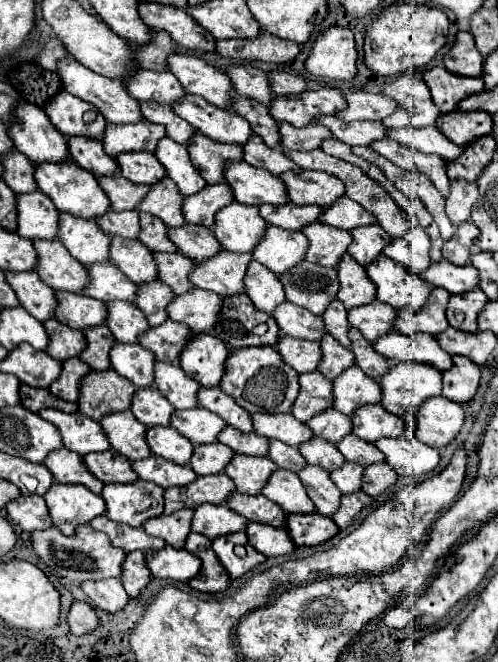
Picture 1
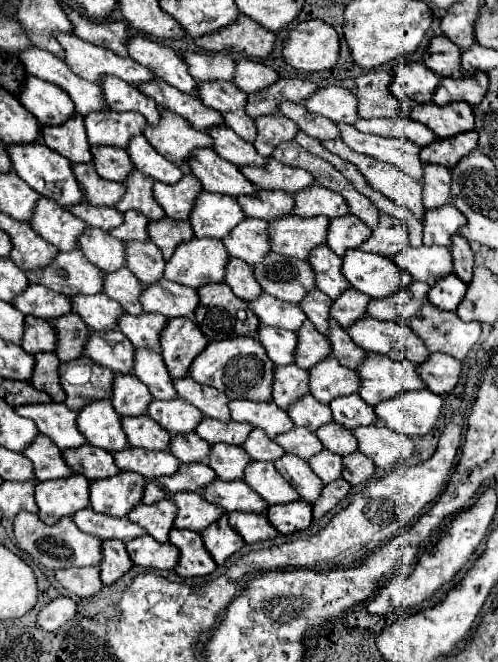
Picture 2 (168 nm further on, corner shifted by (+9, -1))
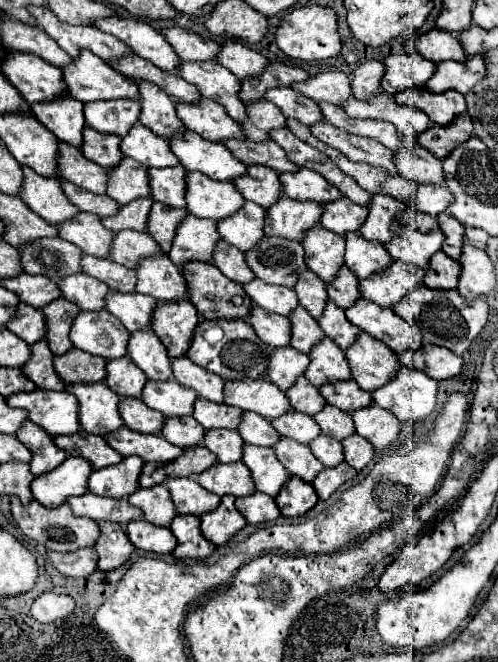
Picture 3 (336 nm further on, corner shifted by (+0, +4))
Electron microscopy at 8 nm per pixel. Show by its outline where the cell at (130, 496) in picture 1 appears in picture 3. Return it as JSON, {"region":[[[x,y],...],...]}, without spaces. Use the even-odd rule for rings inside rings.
{"region":[[[124,457],[118,465],[114,467],[104,467],[98,471],[92,471],[88,479],[88,489],[94,495],[100,497],[112,497],[112,499],[122,499],[130,497],[132,493],[138,491],[140,483],[140,473],[142,473],[144,461],[134,457]]]}

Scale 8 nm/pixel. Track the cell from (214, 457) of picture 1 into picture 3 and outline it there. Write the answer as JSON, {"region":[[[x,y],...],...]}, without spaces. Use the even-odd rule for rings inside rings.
{"region":[[[192,417],[166,419],[166,427],[164,427],[162,435],[172,445],[182,447],[182,449],[190,449],[190,447],[196,447],[204,439],[206,429],[202,429],[202,425],[198,425],[196,419],[192,419]]]}

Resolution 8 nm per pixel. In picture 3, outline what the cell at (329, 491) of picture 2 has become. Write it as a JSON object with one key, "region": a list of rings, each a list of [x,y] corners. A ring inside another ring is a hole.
{"region":[[[340,463],[338,467],[330,467],[330,469],[322,469],[322,473],[318,473],[318,477],[314,479],[314,489],[318,493],[318,497],[322,501],[326,501],[342,483],[350,481],[356,477],[354,467],[350,467],[348,463]]]}

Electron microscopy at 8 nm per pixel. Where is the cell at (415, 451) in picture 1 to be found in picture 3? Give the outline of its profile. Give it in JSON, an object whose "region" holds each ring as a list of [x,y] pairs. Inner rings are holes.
{"region":[[[378,405],[358,409],[350,415],[354,419],[356,433],[370,441],[372,447],[376,447],[376,451],[388,449],[402,431],[400,421],[394,419],[394,415],[390,415],[388,411],[382,411]]]}

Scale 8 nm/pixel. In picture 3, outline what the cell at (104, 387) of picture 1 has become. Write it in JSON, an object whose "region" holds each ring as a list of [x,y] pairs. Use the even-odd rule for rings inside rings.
{"region":[[[70,349],[66,355],[54,359],[56,373],[64,383],[98,383],[106,379],[106,359],[90,355],[80,349]]]}

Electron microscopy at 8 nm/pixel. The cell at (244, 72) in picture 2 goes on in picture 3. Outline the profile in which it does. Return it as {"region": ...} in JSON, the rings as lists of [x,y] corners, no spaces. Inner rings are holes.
{"region":[[[226,41],[222,45],[222,55],[218,55],[218,63],[230,69],[240,79],[258,77],[270,65],[270,61],[262,53],[248,49],[240,41]]]}

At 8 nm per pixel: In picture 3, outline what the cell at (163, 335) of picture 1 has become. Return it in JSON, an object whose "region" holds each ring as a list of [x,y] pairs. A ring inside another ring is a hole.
{"region":[[[112,291],[110,299],[106,299],[106,309],[116,315],[130,333],[136,333],[150,329],[156,303],[158,301],[154,297],[142,293]]]}

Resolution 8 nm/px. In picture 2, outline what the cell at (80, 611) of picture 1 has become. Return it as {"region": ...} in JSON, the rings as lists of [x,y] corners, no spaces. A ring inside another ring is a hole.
{"region":[[[57,596],[55,600],[51,600],[49,604],[45,604],[41,608],[41,612],[37,614],[37,624],[43,630],[57,630],[61,628],[67,620],[71,620],[77,612],[77,604],[67,598],[67,596]]]}

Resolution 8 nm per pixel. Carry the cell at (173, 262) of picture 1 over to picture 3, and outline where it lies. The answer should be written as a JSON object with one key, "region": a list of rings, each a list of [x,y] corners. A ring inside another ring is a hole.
{"region":[[[126,229],[114,235],[112,251],[110,251],[112,261],[128,269],[136,269],[142,259],[154,257],[154,255],[164,255],[164,253],[160,251],[160,245],[148,233]]]}

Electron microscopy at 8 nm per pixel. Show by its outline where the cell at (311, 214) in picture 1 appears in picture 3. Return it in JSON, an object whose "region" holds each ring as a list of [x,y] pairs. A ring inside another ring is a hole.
{"region":[[[248,167],[246,177],[236,179],[234,185],[244,199],[254,201],[264,209],[272,207],[282,197],[282,183],[278,173],[266,167]]]}

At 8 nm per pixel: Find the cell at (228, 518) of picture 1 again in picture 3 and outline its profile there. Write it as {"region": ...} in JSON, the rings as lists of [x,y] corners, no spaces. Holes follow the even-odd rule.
{"region":[[[178,477],[166,481],[166,487],[172,495],[176,511],[180,515],[204,515],[214,511],[220,505],[220,497],[208,493],[194,477]]]}

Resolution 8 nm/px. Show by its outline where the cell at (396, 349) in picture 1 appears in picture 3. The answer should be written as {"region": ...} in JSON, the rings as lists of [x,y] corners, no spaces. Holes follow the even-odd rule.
{"region":[[[360,299],[354,307],[346,309],[346,317],[364,333],[386,343],[398,355],[422,347],[422,333],[392,309]]]}

